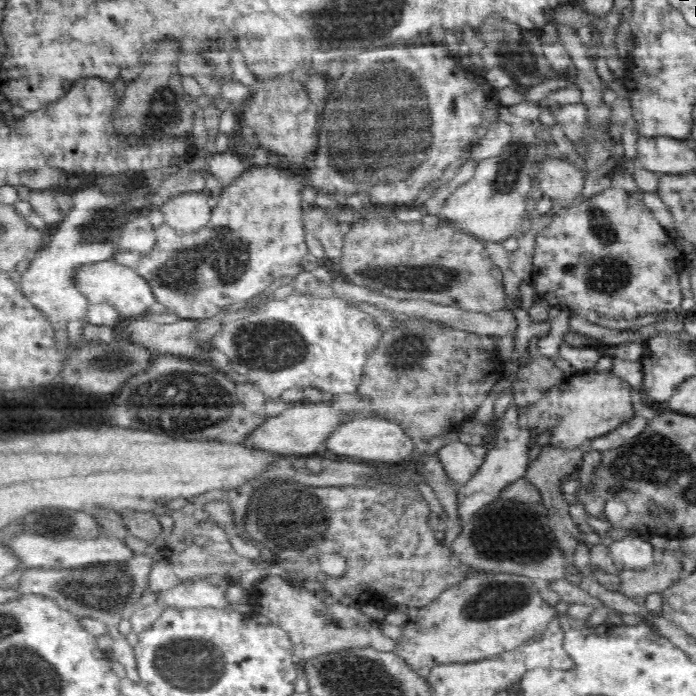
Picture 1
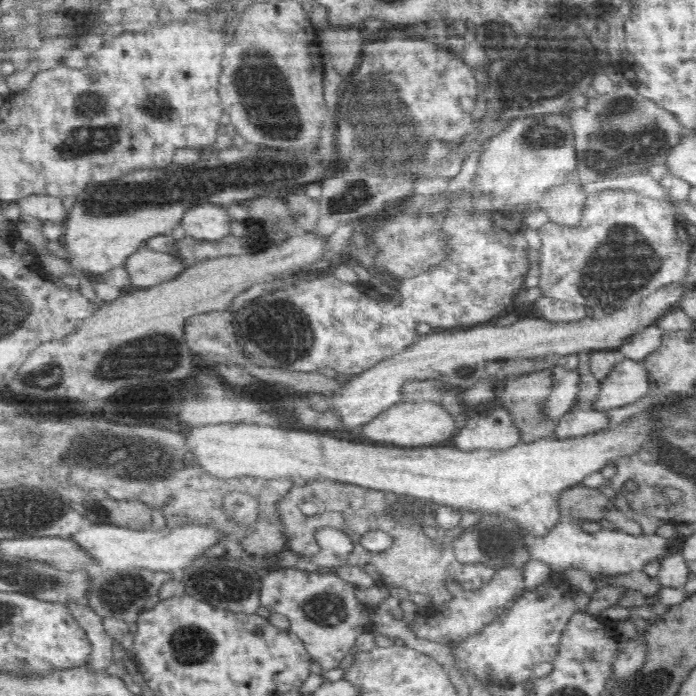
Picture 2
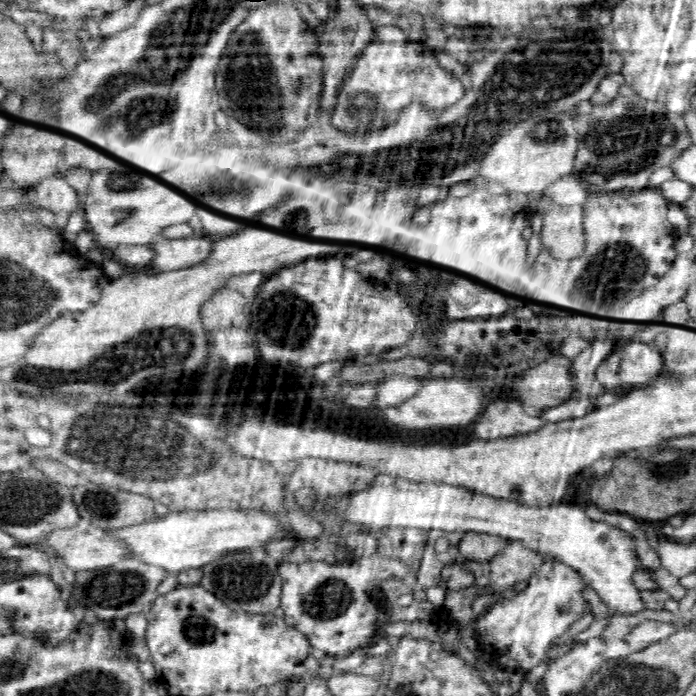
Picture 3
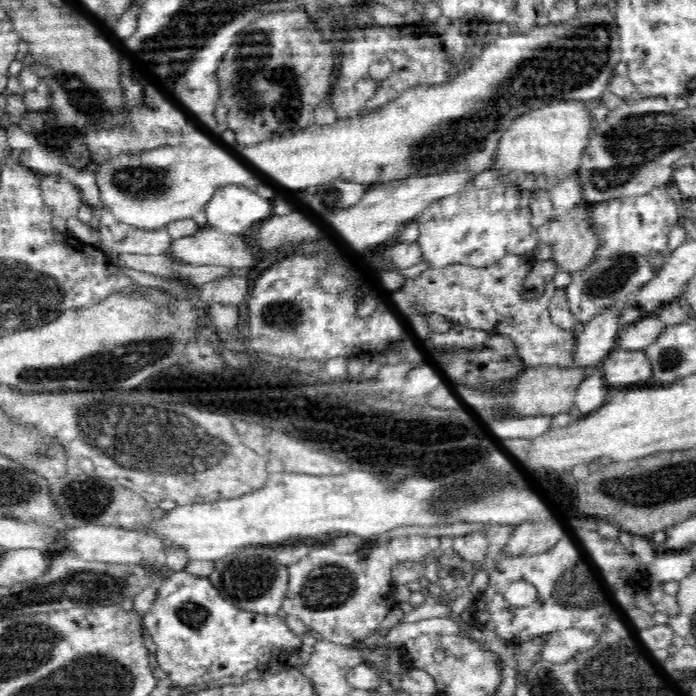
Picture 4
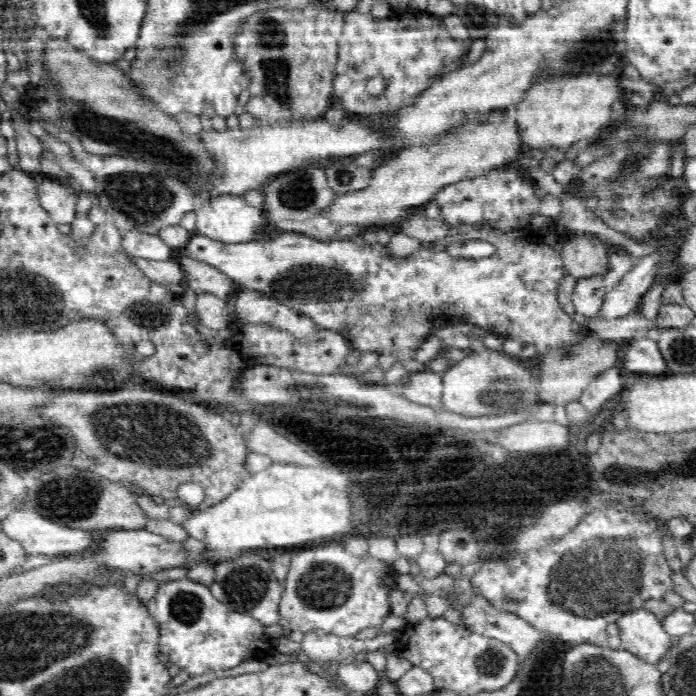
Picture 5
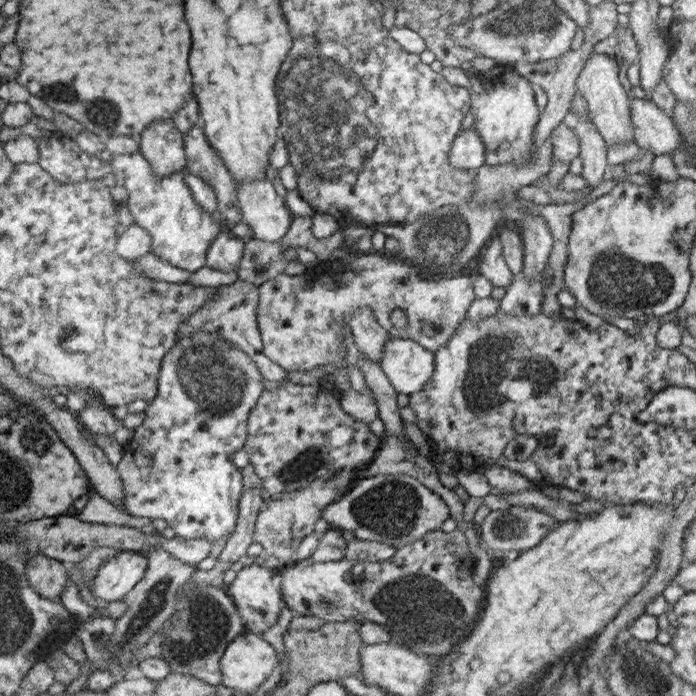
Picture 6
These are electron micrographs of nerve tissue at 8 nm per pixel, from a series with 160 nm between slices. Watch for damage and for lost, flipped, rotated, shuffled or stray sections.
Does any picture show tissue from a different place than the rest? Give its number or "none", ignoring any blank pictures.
6

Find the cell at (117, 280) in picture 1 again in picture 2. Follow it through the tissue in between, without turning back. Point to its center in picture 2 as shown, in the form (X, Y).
(146, 268)

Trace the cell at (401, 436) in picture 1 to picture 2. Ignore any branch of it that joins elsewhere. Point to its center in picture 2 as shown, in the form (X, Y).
(406, 424)

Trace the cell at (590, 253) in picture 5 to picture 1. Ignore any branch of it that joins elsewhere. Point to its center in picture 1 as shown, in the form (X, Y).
(559, 179)

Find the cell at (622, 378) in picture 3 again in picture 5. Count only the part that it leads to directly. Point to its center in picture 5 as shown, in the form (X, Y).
(644, 356)

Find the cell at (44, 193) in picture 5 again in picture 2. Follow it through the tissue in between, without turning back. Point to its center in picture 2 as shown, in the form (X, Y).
(44, 208)

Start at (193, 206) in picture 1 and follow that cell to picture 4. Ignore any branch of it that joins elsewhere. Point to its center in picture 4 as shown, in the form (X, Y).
(234, 210)

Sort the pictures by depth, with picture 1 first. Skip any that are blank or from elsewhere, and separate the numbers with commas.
1, 2, 3, 4, 5

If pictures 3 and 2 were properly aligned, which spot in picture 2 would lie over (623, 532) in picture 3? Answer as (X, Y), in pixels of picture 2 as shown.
(615, 537)

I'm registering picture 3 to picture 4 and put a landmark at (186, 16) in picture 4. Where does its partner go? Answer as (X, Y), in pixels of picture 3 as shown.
(190, 9)

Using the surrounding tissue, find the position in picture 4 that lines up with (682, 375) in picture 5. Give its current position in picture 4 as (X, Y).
(674, 382)

